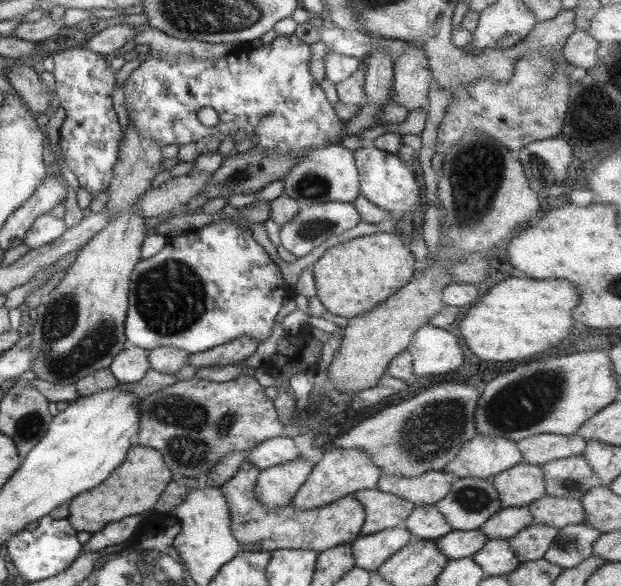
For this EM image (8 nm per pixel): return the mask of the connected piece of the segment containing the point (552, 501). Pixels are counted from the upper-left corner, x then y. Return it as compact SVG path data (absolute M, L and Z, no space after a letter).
M544 494L527 507L532 515L532 525L543 524L559 529L571 524L580 524L584 518L581 499Z

